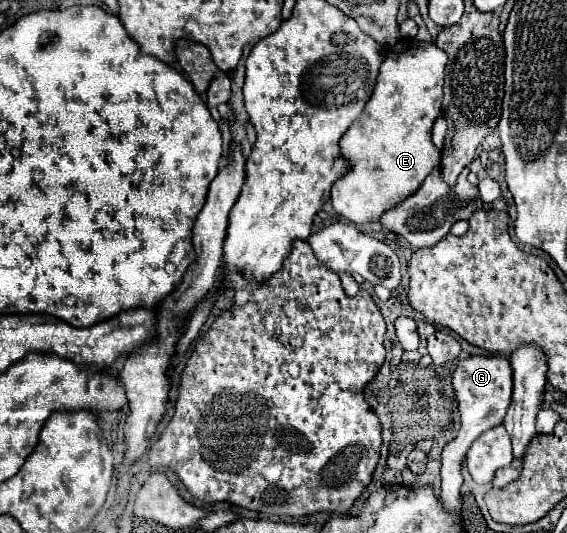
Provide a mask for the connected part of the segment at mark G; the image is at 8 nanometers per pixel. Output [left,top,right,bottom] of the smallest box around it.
[440,355,512,515]

